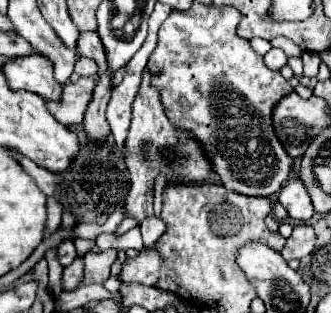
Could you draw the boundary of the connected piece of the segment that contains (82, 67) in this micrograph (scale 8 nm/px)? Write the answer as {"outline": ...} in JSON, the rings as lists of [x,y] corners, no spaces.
{"outline":[[[81,57],[81,59],[77,59],[73,73],[79,75],[79,77],[83,77],[83,75],[95,75],[97,73],[97,63],[93,59]]]}

